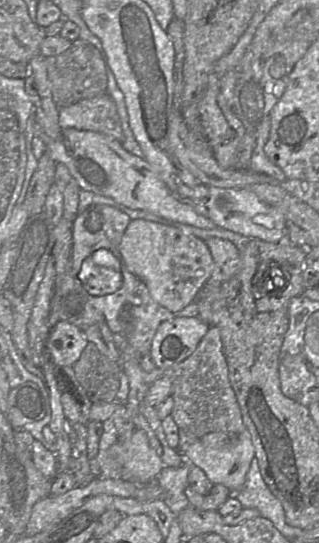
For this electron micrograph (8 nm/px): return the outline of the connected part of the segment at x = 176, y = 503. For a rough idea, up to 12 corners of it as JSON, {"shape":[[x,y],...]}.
{"shape":[[190,464],[164,467],[156,481],[176,516],[191,506],[185,495]]}

